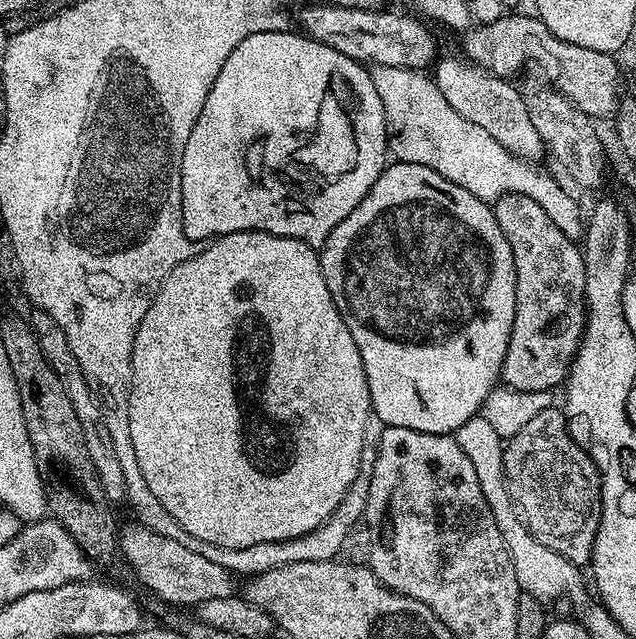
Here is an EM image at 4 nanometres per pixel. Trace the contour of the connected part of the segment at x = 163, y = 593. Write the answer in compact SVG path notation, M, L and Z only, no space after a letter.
M134 524L118 531L117 550L125 561L131 565L135 578L147 590L152 590L161 601L175 608L197 608L205 600L232 597L230 570L221 568L221 564L213 564L213 560L205 560L198 552L192 552L177 544L177 540L169 540L169 536L161 536L161 532L153 532L148 526Z

